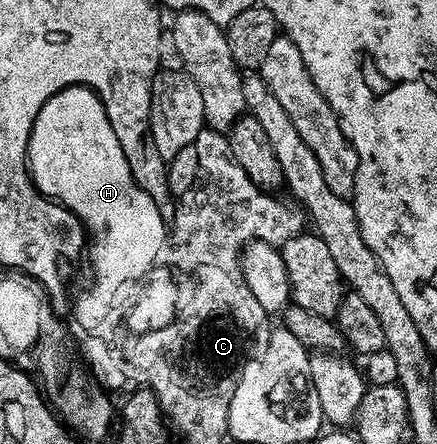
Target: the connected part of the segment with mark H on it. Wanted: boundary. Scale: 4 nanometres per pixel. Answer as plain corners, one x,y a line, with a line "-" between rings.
66,86
45,100
27,141
27,168
35,189
76,214
89,235
91,283
75,298
74,325
81,331
115,305
123,276
146,270
162,241
159,215
147,196
132,185
129,162
117,144
103,99
88,86

